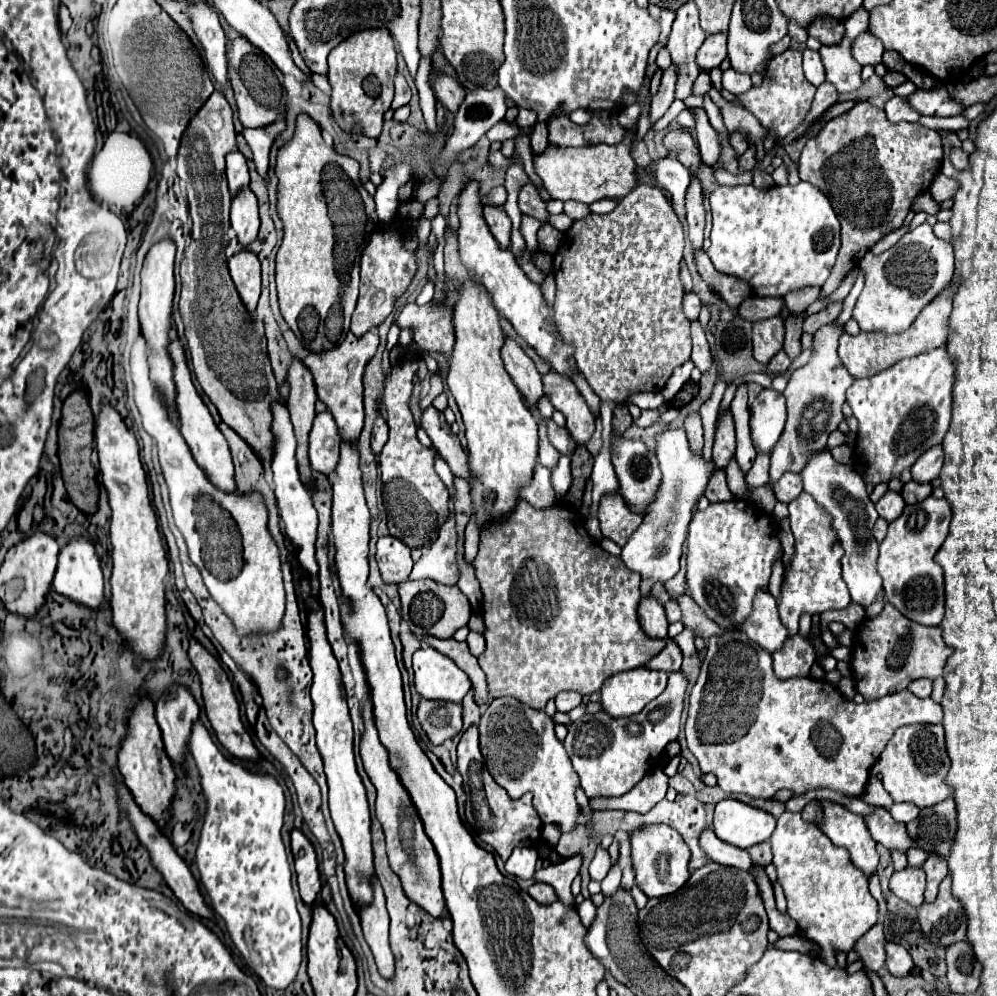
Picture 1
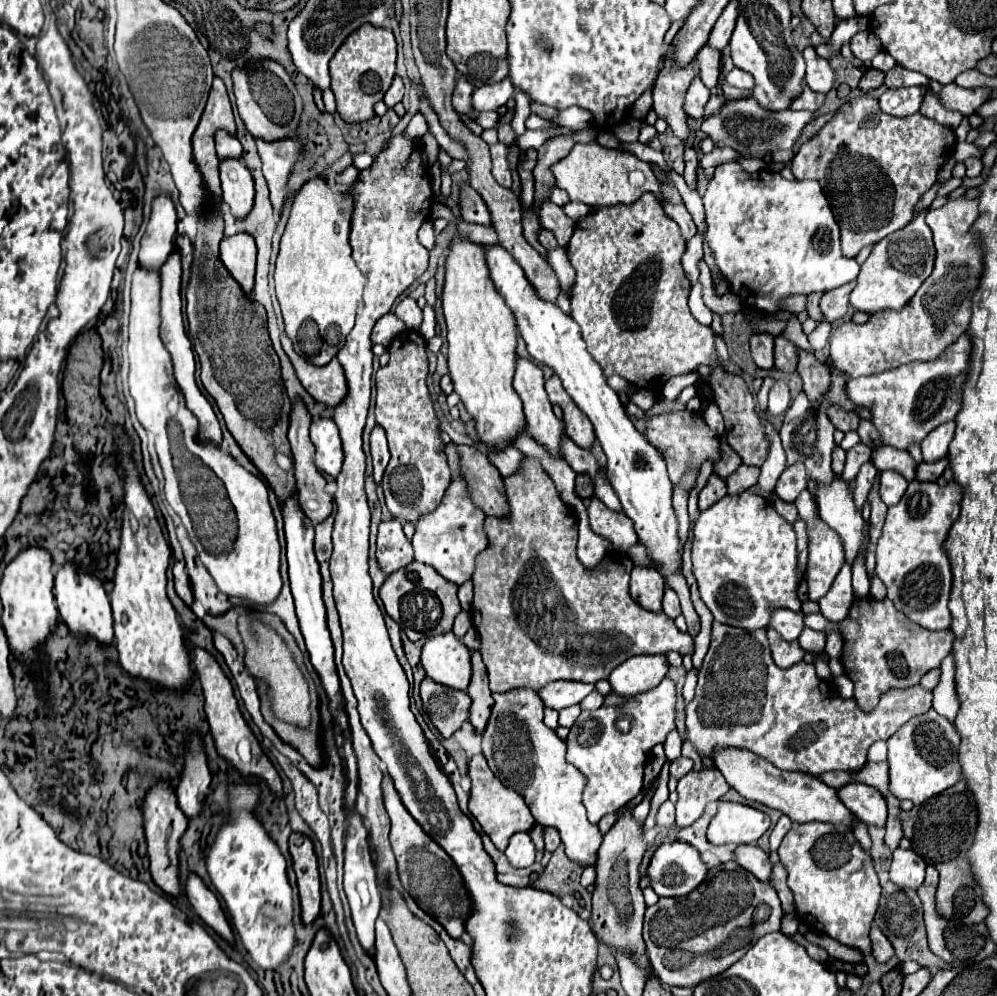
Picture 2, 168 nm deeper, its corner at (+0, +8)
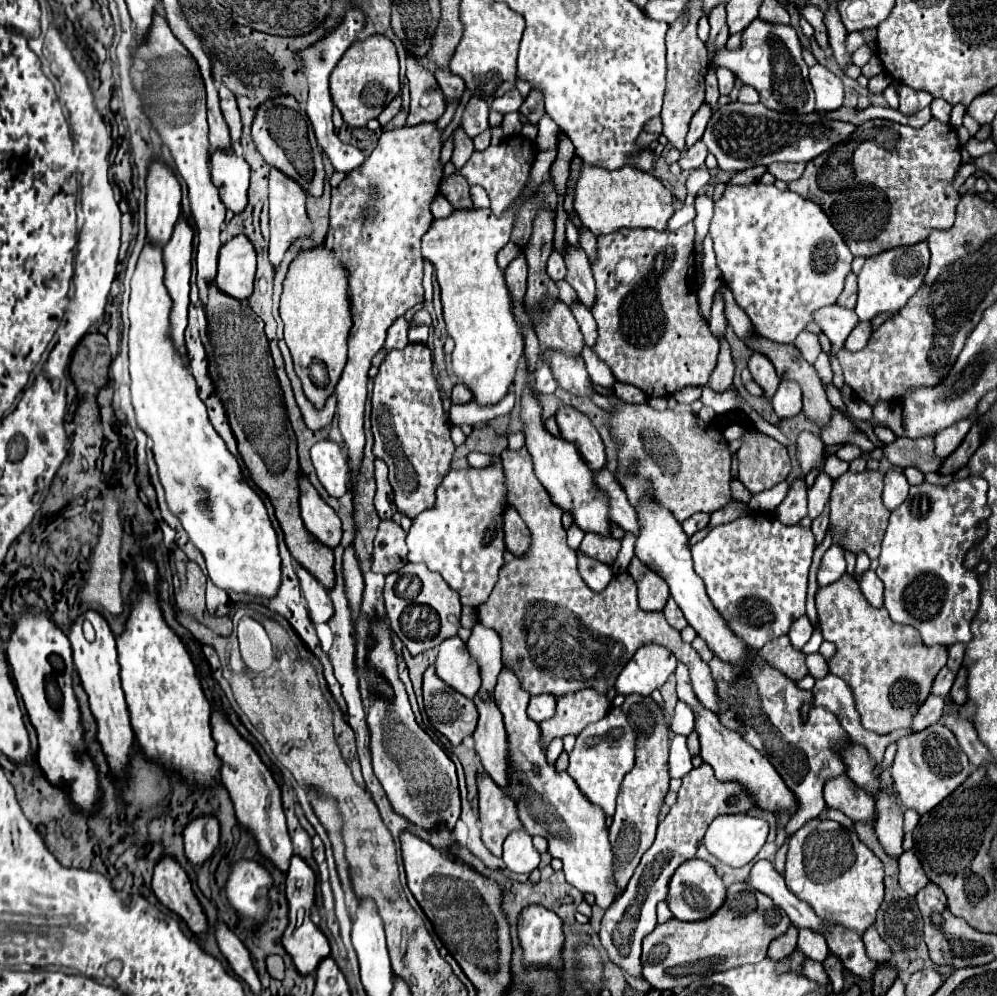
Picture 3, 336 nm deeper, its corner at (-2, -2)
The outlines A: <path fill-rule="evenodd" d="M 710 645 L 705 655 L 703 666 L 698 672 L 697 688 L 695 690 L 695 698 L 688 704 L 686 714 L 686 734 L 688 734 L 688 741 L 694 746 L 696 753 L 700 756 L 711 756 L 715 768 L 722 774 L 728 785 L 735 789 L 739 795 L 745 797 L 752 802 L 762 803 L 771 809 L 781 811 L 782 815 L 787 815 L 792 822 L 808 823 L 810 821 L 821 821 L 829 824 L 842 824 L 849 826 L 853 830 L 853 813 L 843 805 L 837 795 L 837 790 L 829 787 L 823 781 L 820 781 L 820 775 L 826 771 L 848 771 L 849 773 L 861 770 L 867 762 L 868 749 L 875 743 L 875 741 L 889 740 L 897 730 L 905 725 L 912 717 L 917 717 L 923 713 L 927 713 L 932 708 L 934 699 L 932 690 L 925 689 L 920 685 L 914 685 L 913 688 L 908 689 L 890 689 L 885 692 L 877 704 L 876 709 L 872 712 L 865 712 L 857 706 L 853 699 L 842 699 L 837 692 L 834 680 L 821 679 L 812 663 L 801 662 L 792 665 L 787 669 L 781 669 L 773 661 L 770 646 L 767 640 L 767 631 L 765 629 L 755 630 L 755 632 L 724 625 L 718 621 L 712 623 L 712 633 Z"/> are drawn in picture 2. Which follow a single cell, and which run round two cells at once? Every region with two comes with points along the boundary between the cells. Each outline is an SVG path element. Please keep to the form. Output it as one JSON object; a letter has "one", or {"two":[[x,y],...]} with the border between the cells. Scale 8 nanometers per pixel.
{"A":{"two":[[711,755],[716,746],[735,745],[763,756],[781,769],[805,771],[819,778]]}}

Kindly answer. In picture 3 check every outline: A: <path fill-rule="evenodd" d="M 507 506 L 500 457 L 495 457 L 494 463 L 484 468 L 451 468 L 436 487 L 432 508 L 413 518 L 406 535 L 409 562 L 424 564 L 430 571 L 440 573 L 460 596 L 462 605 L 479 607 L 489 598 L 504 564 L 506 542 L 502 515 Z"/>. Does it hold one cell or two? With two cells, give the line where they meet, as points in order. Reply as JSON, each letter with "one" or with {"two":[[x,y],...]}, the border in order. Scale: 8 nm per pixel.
{"A":"one"}

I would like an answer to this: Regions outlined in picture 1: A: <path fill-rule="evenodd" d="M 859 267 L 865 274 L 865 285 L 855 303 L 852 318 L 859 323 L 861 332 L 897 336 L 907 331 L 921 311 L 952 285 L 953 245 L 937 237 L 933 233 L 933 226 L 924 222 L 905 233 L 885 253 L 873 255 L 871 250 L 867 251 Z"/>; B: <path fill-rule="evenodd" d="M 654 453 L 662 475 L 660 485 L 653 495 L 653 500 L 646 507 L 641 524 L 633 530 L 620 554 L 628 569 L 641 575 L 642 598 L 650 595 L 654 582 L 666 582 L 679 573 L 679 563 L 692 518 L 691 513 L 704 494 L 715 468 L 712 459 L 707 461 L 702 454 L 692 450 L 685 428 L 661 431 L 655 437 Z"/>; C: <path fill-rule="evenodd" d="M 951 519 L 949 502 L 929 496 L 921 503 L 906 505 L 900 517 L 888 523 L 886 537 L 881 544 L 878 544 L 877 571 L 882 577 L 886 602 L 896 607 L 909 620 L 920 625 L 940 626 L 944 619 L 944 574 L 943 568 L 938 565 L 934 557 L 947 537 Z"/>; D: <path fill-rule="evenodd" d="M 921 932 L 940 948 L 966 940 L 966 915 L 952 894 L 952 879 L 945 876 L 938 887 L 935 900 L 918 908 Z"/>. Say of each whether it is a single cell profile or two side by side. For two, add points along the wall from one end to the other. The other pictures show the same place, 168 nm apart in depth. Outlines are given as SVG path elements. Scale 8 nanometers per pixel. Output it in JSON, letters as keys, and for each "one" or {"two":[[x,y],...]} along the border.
{"A":"one","B":"one","C":"one","D":"one"}

